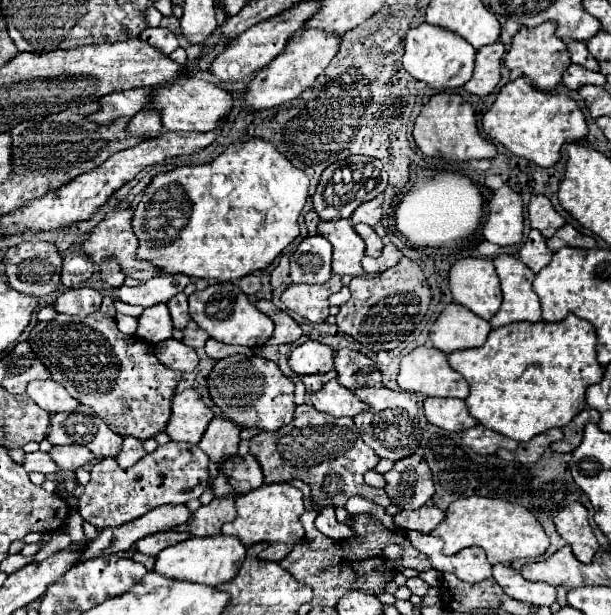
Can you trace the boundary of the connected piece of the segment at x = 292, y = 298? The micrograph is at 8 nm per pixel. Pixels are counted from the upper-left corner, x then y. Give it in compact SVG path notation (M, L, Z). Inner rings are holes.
M331 276L325 284L319 286L291 284L283 290L281 300L291 312L307 318L309 322L325 322L325 318L329 316L327 298L333 292L339 292L341 286L341 276Z

